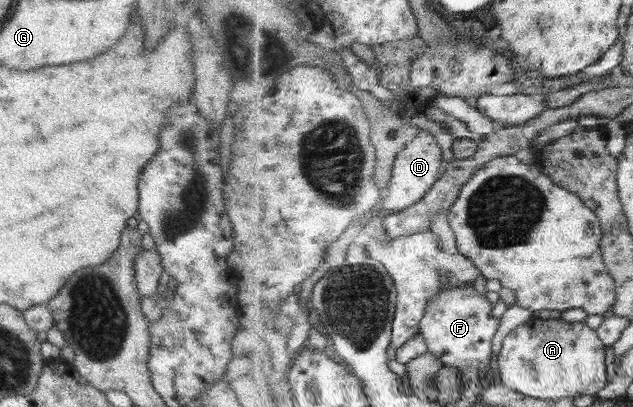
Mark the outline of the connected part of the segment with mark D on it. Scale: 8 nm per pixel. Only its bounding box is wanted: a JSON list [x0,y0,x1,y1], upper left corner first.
[379,130,444,214]

